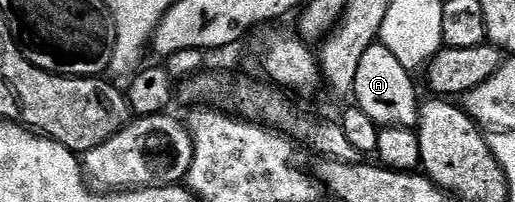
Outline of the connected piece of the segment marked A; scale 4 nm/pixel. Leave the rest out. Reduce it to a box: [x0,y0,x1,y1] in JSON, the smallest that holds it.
[352,42,420,128]

